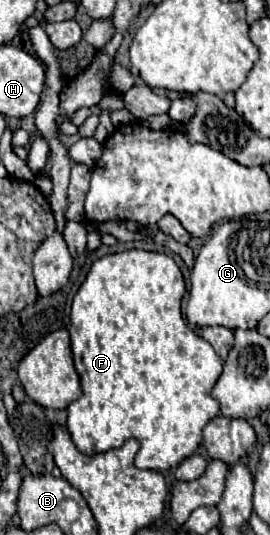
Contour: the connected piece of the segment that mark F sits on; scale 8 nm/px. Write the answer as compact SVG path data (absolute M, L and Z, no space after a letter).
M132 248L132 250L124 250L118 254L108 254L102 256L98 260L92 262L90 272L86 276L86 280L80 284L74 302L72 302L72 314L70 314L70 340L72 340L72 354L74 354L74 364L76 370L80 374L80 382L82 382L82 390L84 394L74 400L68 406L68 420L66 426L72 434L74 444L80 448L80 452L88 452L88 454L96 454L96 452L106 452L108 448L118 448L120 444L124 444L128 438L136 438L140 442L140 452L136 454L136 466L142 470L168 470L178 466L184 458L192 456L194 450L198 448L200 440L202 440L202 428L214 418L218 416L218 402L212 398L212 388L218 380L218 376L222 374L222 358L214 352L214 348L200 338L192 328L188 328L188 324L182 318L182 296L186 292L184 286L184 278L182 272L178 268L178 264L174 262L172 256L164 254L164 252L148 252L148 250L140 250L140 248Z

